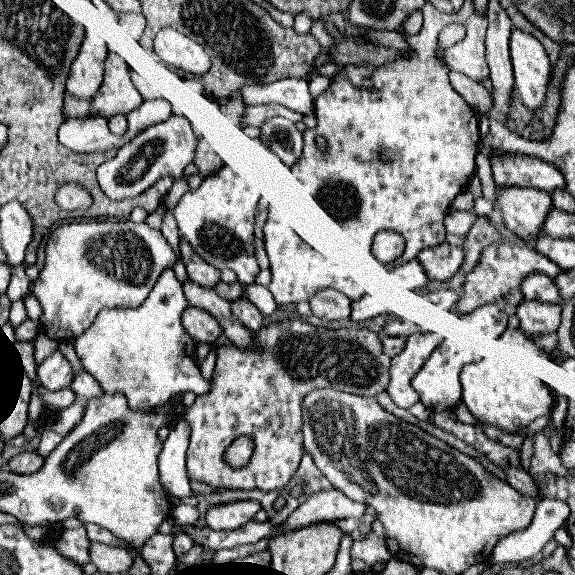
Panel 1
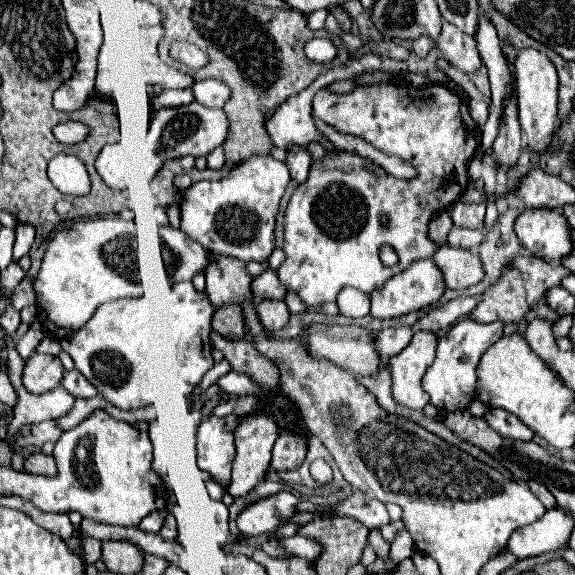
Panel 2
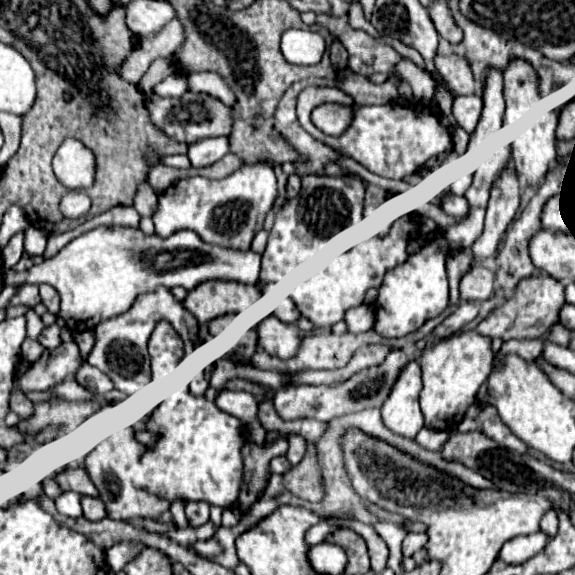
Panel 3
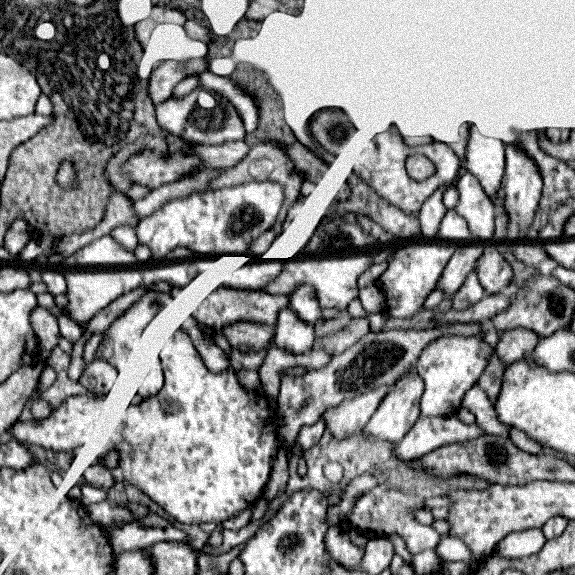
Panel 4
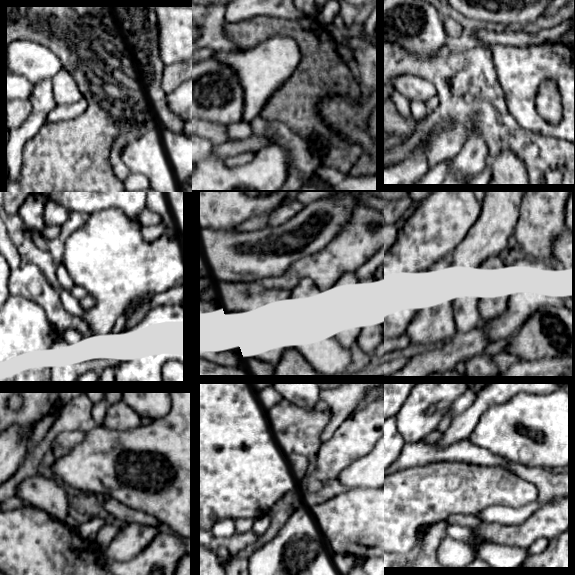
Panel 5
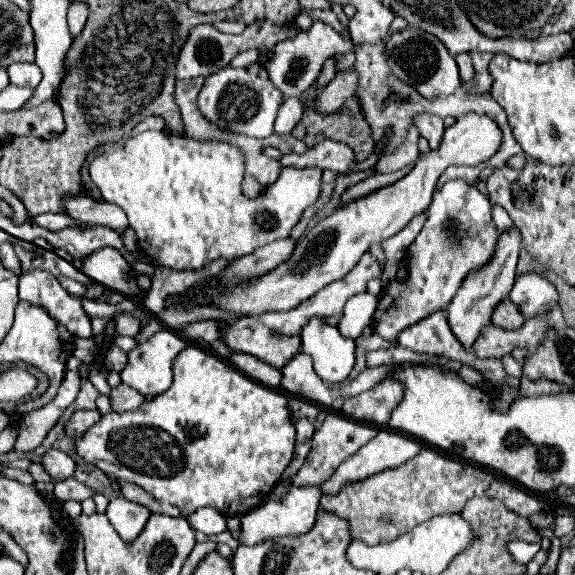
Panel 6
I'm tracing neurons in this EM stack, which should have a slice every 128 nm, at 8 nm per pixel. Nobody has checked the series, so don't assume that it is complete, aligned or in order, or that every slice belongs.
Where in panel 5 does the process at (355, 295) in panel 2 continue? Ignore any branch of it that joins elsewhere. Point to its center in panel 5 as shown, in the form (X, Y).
(372, 334)

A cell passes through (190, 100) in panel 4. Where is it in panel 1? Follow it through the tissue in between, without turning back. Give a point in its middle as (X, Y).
(164, 150)

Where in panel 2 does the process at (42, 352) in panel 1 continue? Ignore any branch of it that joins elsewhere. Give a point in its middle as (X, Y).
(48, 346)

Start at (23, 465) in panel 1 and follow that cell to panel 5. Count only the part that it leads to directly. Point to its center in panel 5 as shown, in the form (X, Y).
(119, 510)

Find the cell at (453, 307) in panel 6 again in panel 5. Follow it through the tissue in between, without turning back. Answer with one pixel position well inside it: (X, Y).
(510, 176)

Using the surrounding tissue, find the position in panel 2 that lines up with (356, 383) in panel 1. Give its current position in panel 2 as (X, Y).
(371, 374)

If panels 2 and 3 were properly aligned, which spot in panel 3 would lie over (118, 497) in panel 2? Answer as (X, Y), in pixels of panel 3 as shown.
(133, 502)

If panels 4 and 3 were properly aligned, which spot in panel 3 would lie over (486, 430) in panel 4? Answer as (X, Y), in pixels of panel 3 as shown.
(484, 444)

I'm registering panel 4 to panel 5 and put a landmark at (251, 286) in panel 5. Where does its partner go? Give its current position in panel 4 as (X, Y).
(263, 297)

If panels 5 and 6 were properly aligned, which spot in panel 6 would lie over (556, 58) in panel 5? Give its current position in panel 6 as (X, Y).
(561, 84)

